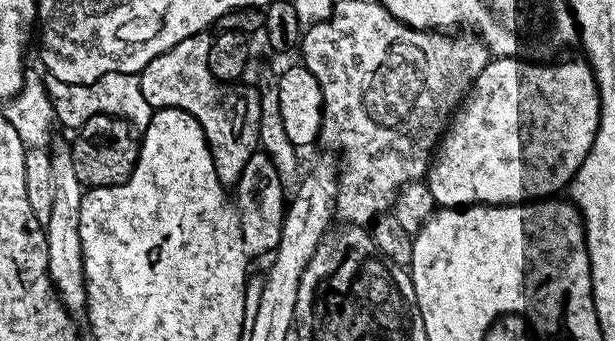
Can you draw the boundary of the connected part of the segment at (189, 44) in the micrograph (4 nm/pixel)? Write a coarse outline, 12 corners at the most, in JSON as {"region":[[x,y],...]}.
{"region":[[213,33],[140,71],[154,110],[200,123],[221,184],[258,151],[259,91],[216,80]]}

